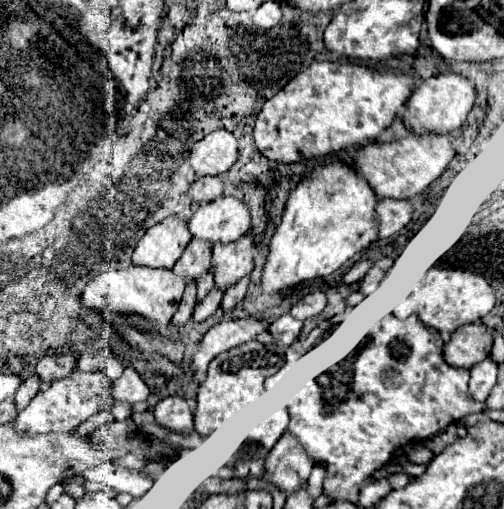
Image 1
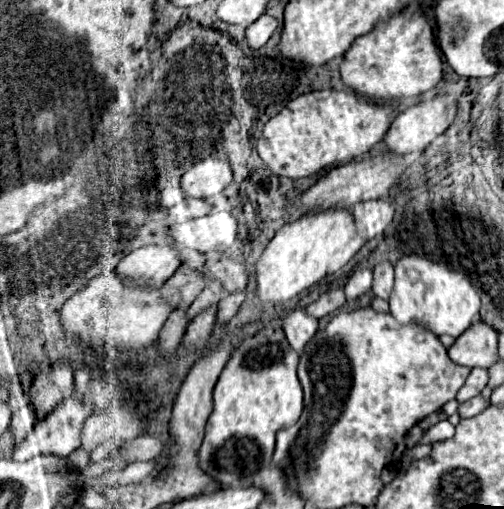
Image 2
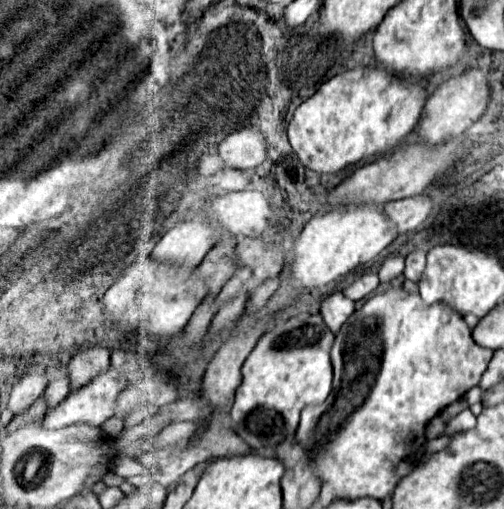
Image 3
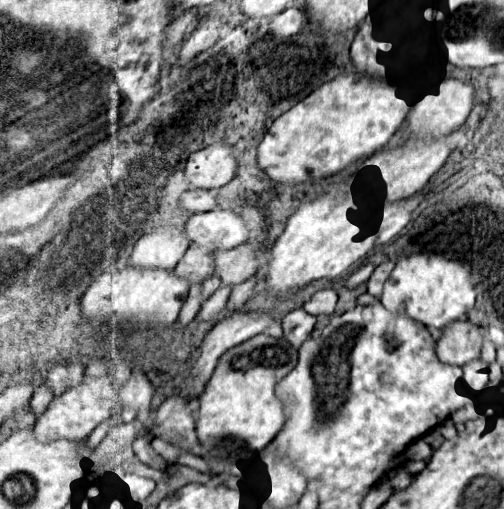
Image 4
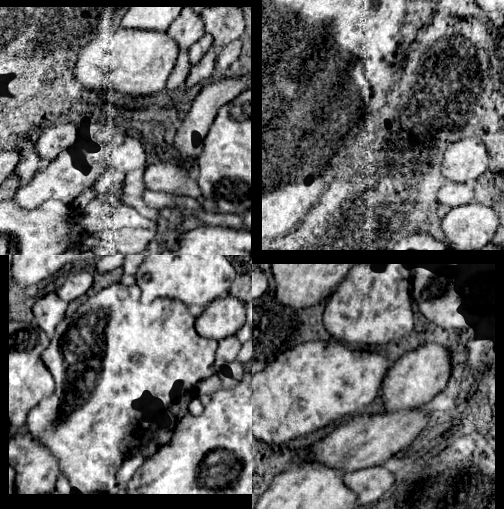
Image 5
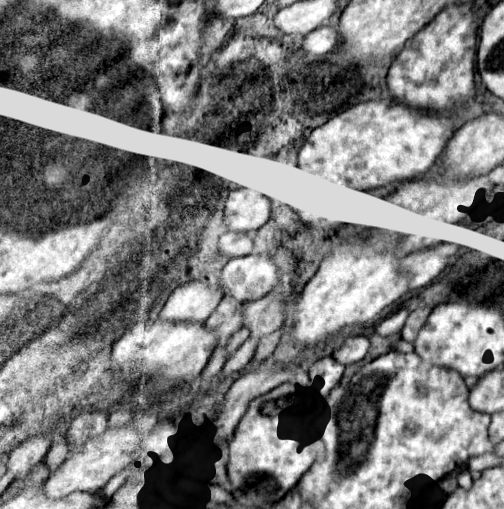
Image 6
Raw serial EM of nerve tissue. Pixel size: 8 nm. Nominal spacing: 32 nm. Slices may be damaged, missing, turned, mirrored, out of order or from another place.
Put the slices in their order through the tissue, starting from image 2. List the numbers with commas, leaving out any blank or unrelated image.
2, 3, 5, 6, 4, 1

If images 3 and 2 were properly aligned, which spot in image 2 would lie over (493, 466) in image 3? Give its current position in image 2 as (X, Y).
(472, 472)

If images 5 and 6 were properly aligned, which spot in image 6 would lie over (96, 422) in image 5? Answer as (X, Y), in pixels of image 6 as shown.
(365, 492)

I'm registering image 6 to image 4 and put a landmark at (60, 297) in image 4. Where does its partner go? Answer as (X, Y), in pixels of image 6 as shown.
(93, 342)

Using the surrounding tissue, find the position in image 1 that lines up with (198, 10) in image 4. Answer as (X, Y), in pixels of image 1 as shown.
(187, 6)

